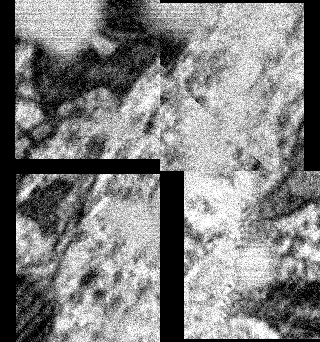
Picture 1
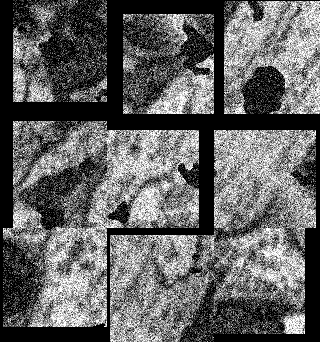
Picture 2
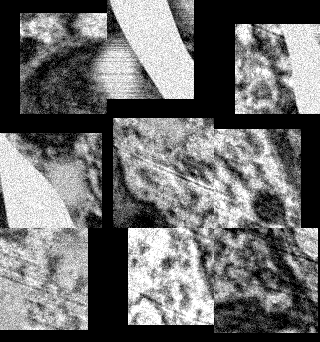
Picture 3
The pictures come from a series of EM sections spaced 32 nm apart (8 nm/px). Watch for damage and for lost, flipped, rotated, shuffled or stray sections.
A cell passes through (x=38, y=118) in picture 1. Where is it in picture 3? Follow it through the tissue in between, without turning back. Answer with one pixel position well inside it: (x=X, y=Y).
(x=85, y=147)

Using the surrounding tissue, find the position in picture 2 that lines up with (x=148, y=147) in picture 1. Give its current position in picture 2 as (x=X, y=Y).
(x=131, y=170)

